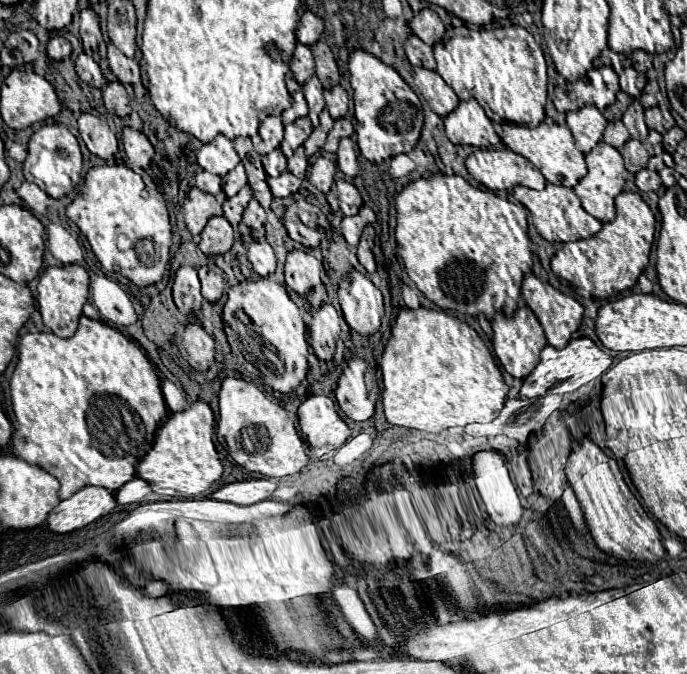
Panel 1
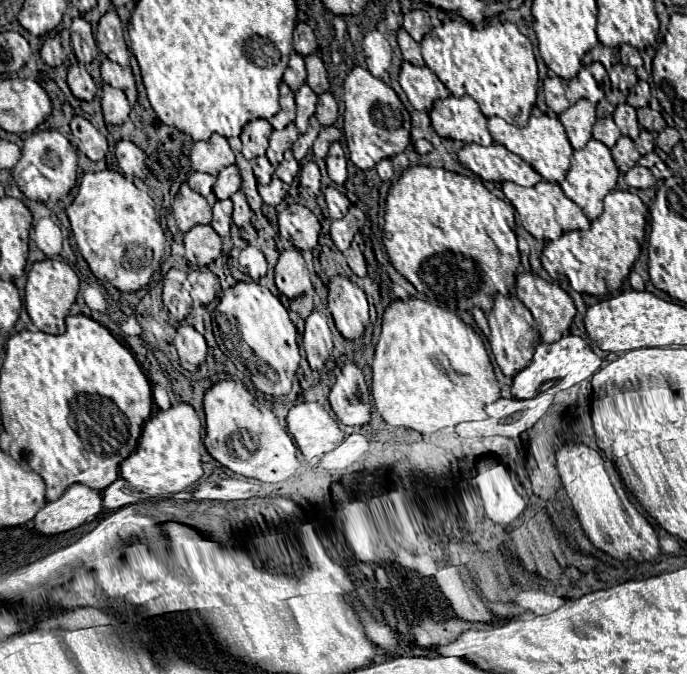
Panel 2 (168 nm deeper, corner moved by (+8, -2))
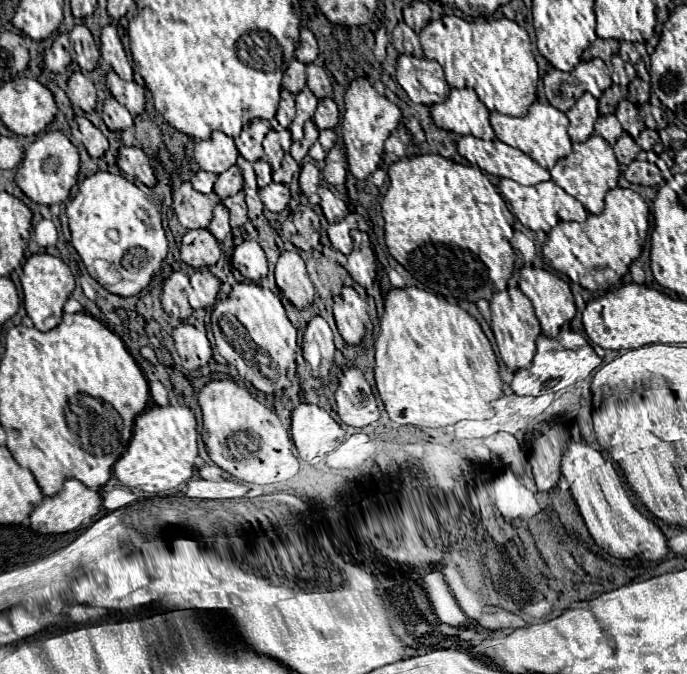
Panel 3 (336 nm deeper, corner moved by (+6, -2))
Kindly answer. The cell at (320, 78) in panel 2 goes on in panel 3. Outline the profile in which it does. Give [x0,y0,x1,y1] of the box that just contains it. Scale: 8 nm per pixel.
[307,64,333,98]

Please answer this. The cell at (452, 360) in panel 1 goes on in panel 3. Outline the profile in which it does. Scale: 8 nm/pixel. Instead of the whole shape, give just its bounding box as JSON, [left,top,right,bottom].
[375,288,503,428]

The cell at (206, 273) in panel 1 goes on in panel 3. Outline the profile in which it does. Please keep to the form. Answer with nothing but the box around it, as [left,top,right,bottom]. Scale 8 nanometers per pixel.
[191,268,221,308]

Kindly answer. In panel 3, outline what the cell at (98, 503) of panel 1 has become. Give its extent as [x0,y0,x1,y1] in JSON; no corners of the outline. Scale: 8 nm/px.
[31,480,101,534]

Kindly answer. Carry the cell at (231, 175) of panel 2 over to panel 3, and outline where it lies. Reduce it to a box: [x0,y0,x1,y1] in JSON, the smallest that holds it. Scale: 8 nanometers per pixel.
[215,166,243,200]

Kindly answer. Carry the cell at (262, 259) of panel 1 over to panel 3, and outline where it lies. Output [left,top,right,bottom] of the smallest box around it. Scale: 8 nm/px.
[231,240,267,282]

